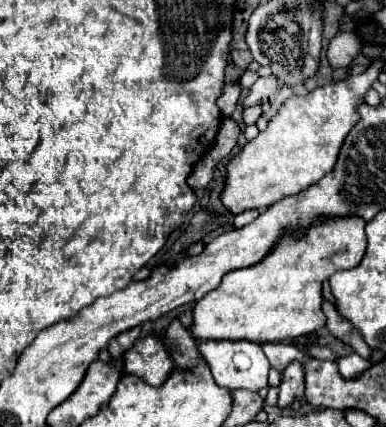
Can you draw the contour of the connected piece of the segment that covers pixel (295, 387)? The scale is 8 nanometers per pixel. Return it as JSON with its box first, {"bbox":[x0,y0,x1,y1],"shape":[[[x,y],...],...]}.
{"bbox":[277,361,305,409],"shape":[[[293,361],[293,363],[281,373],[277,407],[285,409],[285,407],[289,407],[293,401],[303,401],[303,391],[305,391],[303,367],[301,367],[301,363]]]}

